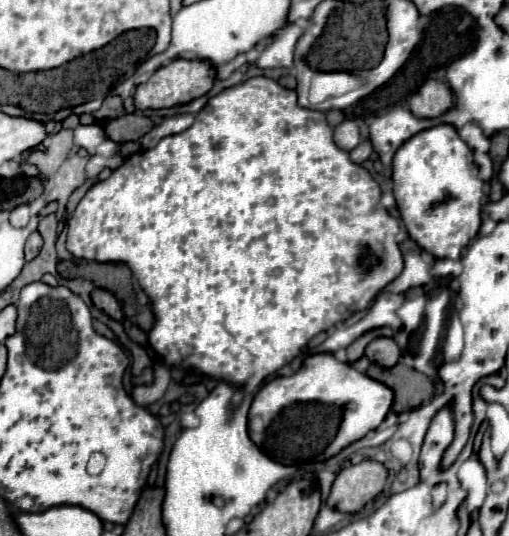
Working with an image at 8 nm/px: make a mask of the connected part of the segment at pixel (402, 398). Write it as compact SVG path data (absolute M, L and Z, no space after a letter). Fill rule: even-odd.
M371 363L367 369L367 375L385 383L395 391L395 403L393 403L395 413L403 413L419 407L423 401L431 399L435 391L433 381L425 373L405 367L403 363L397 363L395 367L389 367L389 369L379 367L377 363Z

